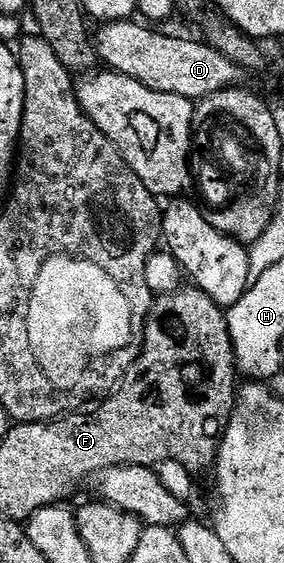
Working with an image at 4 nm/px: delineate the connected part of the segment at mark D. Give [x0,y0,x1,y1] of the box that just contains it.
[95,19,246,103]

